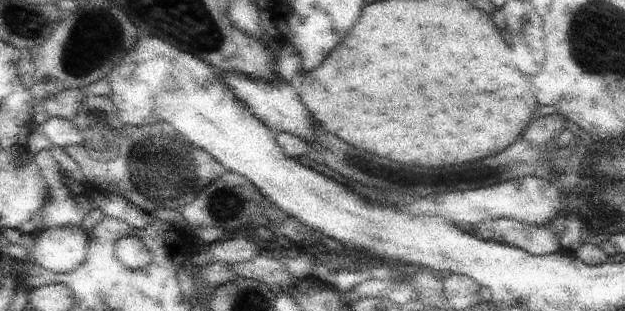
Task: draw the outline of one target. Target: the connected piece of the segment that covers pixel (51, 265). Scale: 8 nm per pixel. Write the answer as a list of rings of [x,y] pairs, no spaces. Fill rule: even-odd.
[[[55,226],[34,234],[31,262],[57,273],[72,272],[88,255],[89,236],[82,226]]]

